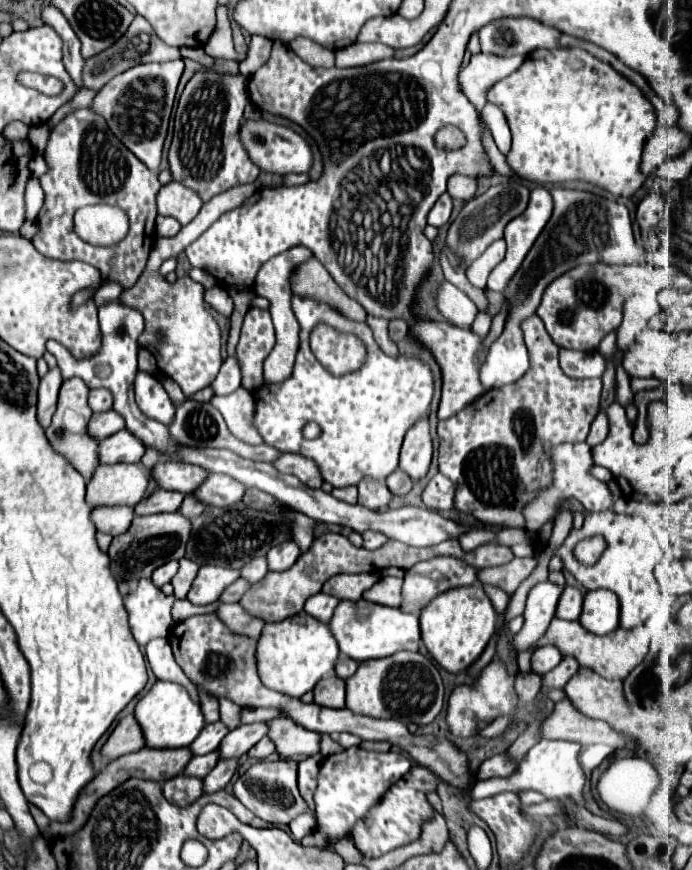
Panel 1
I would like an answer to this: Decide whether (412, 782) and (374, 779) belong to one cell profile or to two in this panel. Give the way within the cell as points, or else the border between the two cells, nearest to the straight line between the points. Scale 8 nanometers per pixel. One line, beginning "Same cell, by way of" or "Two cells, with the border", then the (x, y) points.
Two cells, with the border (349, 837), (350, 830), (358, 823), (358, 820), (365, 818), (370, 808), (373, 808), (382, 799), (382, 796), (412, 769), (414, 764)

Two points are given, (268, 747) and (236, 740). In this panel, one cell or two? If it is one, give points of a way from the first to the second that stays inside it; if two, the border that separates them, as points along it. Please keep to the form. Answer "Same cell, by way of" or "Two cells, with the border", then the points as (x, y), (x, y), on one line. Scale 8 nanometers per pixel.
Two cells, with the border (246, 758), (246, 755), (250, 751), (250, 748), (252, 748), (252, 746), (255, 746), (264, 736), (267, 735)

